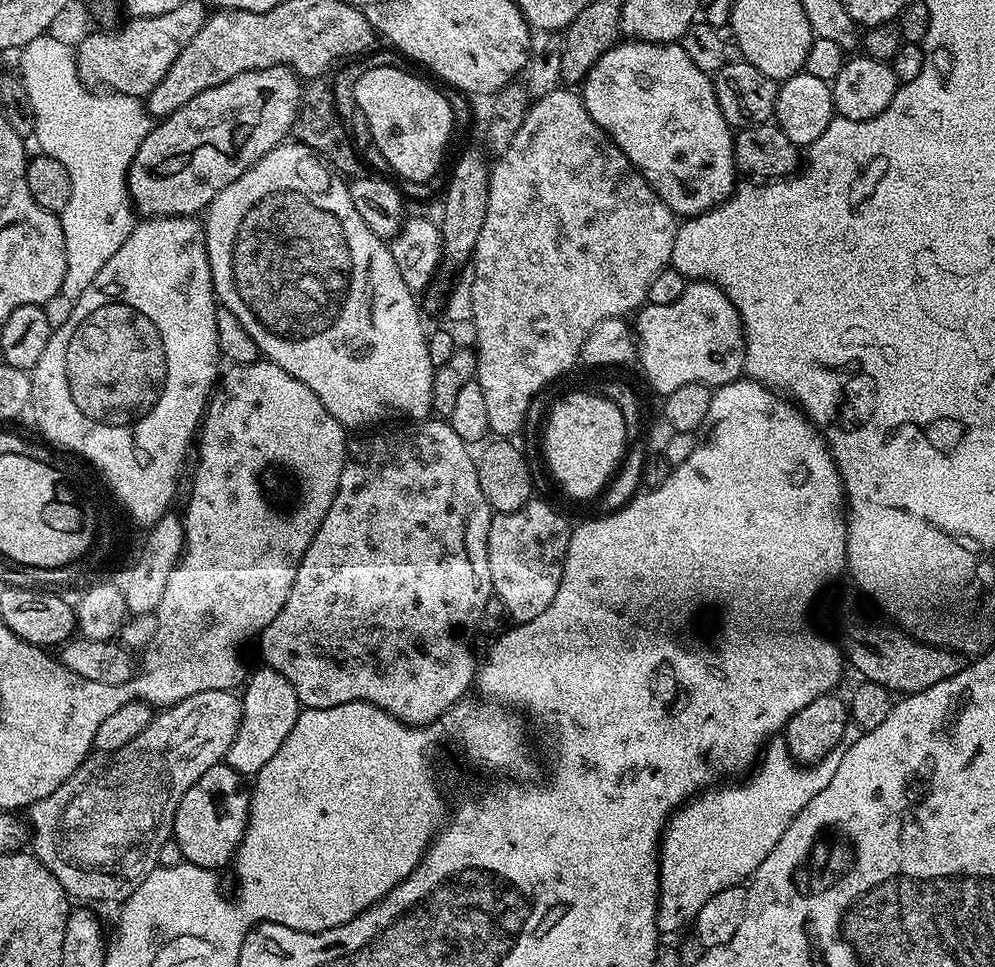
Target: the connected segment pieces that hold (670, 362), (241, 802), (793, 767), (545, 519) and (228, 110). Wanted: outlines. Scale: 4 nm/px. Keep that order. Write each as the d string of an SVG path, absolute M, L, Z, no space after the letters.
M692 280L685 283L682 294L674 302L666 306L645 303L635 313L634 319L638 364L644 367L653 390L659 394L673 392L678 386L687 384L719 386L741 379L744 372L744 324L734 302L730 302L716 284L708 280Z
M227 763L216 764L182 798L174 814L172 835L174 845L187 863L199 868L220 870L224 863L231 861L244 841L244 831L248 829L250 792L240 773L228 767Z
M840 748L830 750L830 754L826 754L811 766L801 766L795 760L788 764L767 764L761 759L758 764L760 772L753 771L745 784L732 782L729 783L732 784L729 788L716 786L711 790L705 790L679 809L668 821L668 827L664 829L662 843L658 849L660 904L656 908L656 924L661 933L676 932L683 924L691 925L696 919L698 910L702 910L702 906L706 906L707 900L714 898L718 890L743 885L752 873L758 870L758 866L762 866L766 854L774 850L778 838L782 838L792 819L806 806L806 802L810 802L814 794L830 786L830 778L834 778L838 762L842 762Z
M539 498L513 512L493 515L488 535L490 582L495 599L500 599L501 606L508 611L509 621L525 624L550 606L554 594L558 594L569 535L567 518Z
M279 64L262 70L243 72L230 78L230 82L222 82L222 86L202 90L202 94L190 98L186 106L163 117L146 134L142 146L138 146L138 154L134 154L134 162L128 171L128 194L135 211L144 218L195 217L203 213L223 188L242 178L242 174L253 168L267 152L289 139L292 126L296 122L301 91L301 77L291 68Z

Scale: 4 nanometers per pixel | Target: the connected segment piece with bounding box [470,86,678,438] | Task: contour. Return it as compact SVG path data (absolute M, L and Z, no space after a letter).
M568 86L555 88L544 96L531 101L522 126L518 126L518 134L514 134L514 142L499 153L497 164L491 165L488 174L488 201L486 202L486 220L482 222L482 234L478 234L478 242L474 253L476 269L470 273L472 282L472 319L471 327L476 327L476 383L482 386L482 394L486 397L486 412L490 417L489 433L500 438L515 437L515 432L524 424L528 416L528 407L532 399L547 386L551 380L559 378L563 372L571 370L580 360L580 351L594 326L606 318L615 316L624 318L635 313L647 301L650 282L658 278L662 269L672 263L674 238L678 227L678 217L662 202L662 198L648 185L646 178L622 154L622 150L611 140L607 132L603 132L590 118L581 93Z

